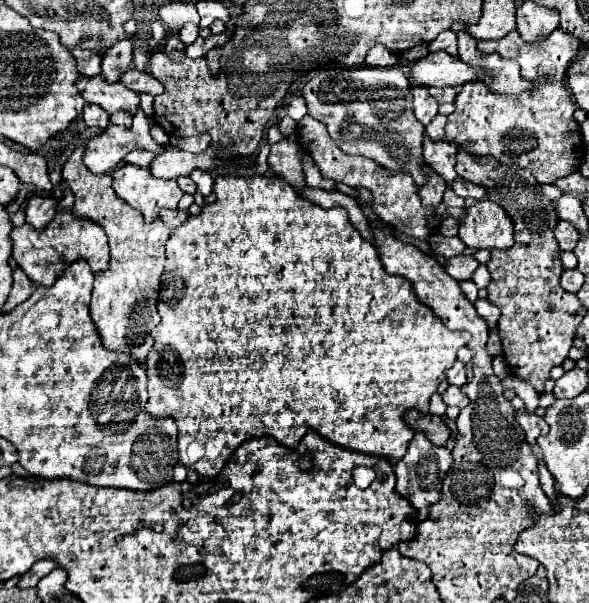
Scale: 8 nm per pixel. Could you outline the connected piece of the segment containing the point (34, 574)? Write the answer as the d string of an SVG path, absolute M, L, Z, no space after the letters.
M41 559L41 561L37 561L25 575L21 575L21 579L19 579L19 587L35 587L37 585L37 581L41 579L41 577L45 577L49 571L53 571L57 567L57 561L53 561L53 559Z

